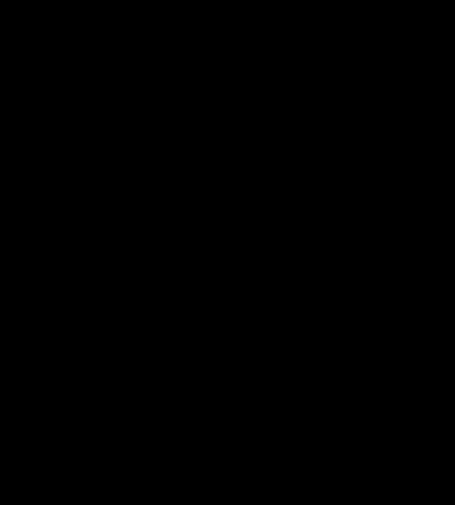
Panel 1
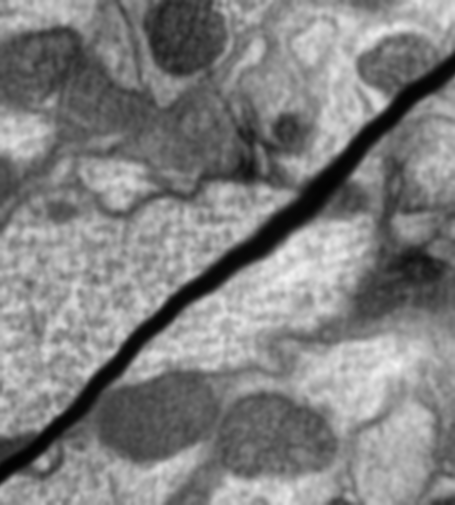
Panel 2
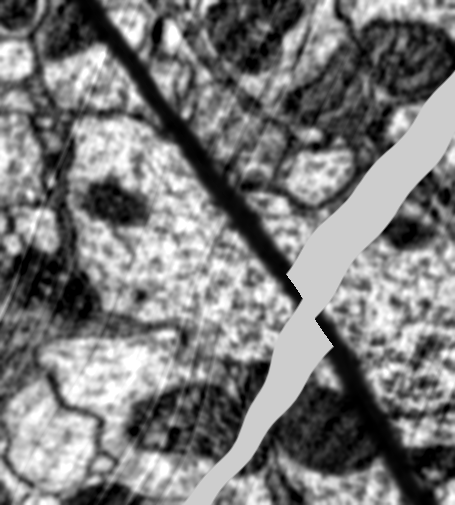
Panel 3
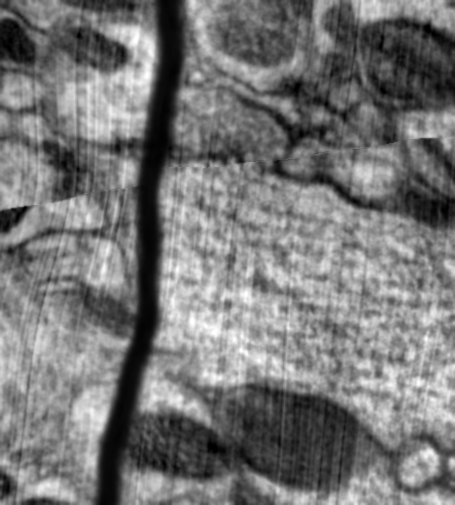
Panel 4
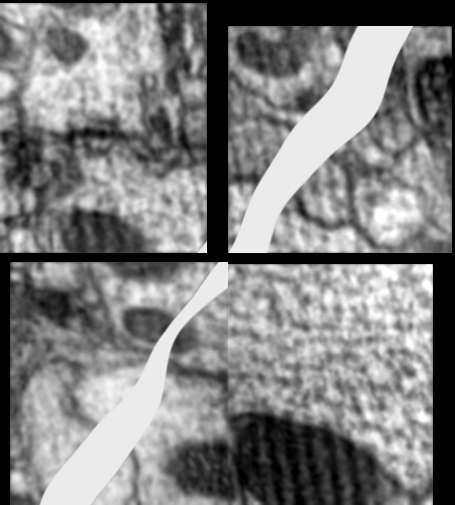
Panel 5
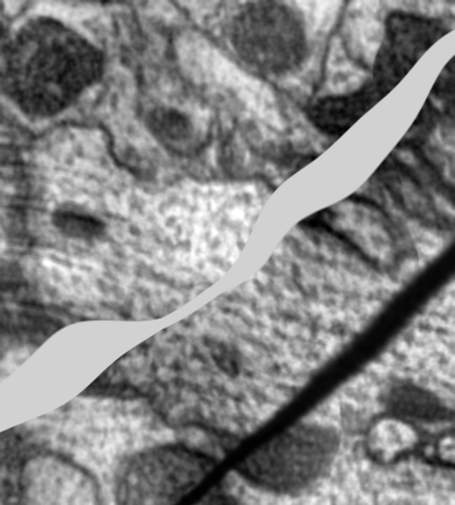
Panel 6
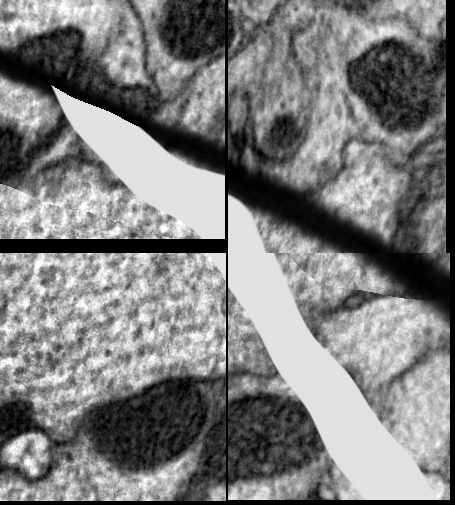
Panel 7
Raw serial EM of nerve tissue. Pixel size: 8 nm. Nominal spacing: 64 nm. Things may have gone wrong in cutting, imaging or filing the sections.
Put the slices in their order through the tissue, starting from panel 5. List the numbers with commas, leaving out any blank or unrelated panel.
5, 4, 3, 2, 7, 6

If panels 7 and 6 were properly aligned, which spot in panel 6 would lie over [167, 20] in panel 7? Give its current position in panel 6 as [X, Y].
[304, 38]

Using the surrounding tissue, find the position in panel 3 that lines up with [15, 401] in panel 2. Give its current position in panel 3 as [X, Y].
[442, 413]

